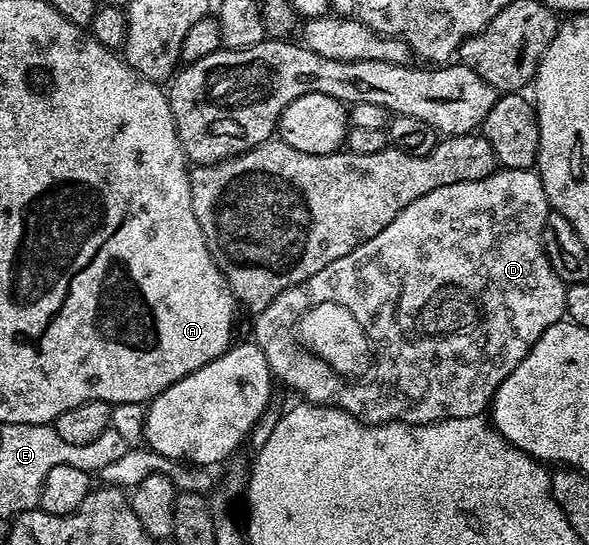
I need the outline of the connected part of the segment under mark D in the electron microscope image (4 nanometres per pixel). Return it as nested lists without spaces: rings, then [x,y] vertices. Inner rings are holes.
[[[503,168],[496,170],[492,176],[486,176],[480,180],[457,182],[453,186],[441,186],[437,190],[417,198],[409,206],[405,206],[405,210],[401,210],[401,214],[397,214],[397,218],[393,218],[393,222],[389,222],[389,226],[385,226],[385,230],[381,230],[381,234],[369,238],[369,242],[357,246],[352,252],[345,254],[345,258],[337,258],[337,262],[329,262],[329,266],[325,266],[325,270],[319,270],[317,274],[310,276],[305,282],[292,288],[286,288],[284,292],[277,294],[277,298],[273,298],[273,302],[269,302],[269,306],[265,306],[265,310],[254,317],[254,343],[258,344],[260,350],[265,354],[271,367],[271,375],[276,381],[284,380],[289,387],[296,388],[303,395],[300,397],[304,401],[312,404],[325,404],[328,408],[340,408],[348,412],[350,416],[362,420],[364,424],[389,424],[392,422],[435,424],[439,420],[460,420],[470,416],[483,416],[488,411],[491,401],[495,399],[495,391],[501,386],[501,382],[505,382],[505,378],[509,378],[509,374],[513,374],[513,370],[522,362],[525,354],[529,354],[529,350],[541,338],[541,334],[545,334],[545,330],[549,330],[549,326],[560,323],[567,315],[567,307],[565,306],[567,285],[563,283],[561,278],[557,278],[557,274],[549,266],[549,258],[543,249],[543,231],[547,225],[548,211],[547,195],[539,173],[535,170]],[[353,292],[357,292],[357,302],[359,302],[357,306],[367,304],[367,314],[353,314]],[[329,304],[343,308],[349,314],[347,320],[343,320],[343,314],[339,318],[341,330],[337,334],[339,336],[337,340],[349,338],[349,346],[351,348],[357,346],[353,350],[355,354],[359,352],[359,356],[361,356],[359,366],[355,370],[357,374],[355,372],[349,374],[349,372],[339,370],[329,358],[325,358],[301,334],[301,322],[305,320],[307,314],[311,314],[311,308],[317,310],[317,306],[329,306]]]

